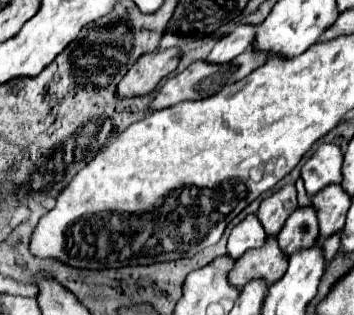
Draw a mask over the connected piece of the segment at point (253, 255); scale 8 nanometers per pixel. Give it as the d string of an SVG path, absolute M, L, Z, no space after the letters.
M268 236L266 246L260 246L258 250L248 250L242 258L236 260L232 272L230 272L230 282L242 290L244 284L252 278L264 278L268 284L274 284L280 280L286 272L288 258L282 254L282 248L278 246L276 236Z

